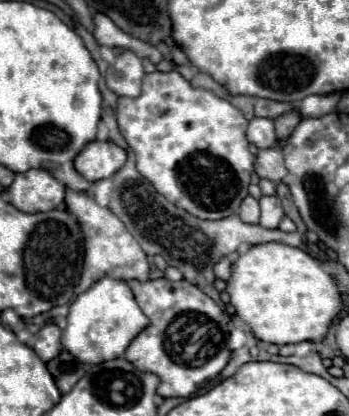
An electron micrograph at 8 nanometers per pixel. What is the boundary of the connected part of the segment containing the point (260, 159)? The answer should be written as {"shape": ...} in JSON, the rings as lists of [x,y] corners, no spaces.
{"shape":[[[269,147],[263,151],[257,151],[255,155],[255,173],[269,181],[283,181],[287,175],[287,169],[283,167],[283,153],[277,147]]]}

